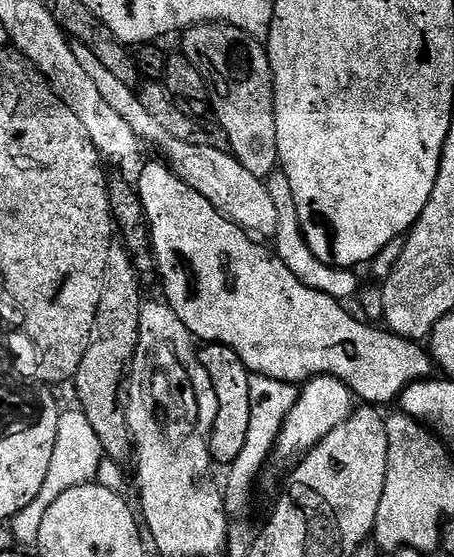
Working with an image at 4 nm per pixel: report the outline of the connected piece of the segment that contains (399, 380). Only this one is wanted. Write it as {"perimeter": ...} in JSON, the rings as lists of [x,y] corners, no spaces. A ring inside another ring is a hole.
{"perimeter":[[[160,160],[146,163],[140,170],[138,189],[140,191],[140,199],[144,205],[144,211],[148,217],[148,228],[152,232],[152,257],[156,260],[155,273],[157,275],[160,274],[161,280],[164,281],[163,301],[168,303],[168,306],[178,316],[178,320],[182,320],[182,324],[186,324],[186,328],[192,333],[193,339],[199,340],[201,343],[203,343],[202,341],[221,342],[224,345],[208,346],[205,350],[203,347],[199,351],[202,368],[206,368],[206,372],[210,372],[210,384],[214,384],[214,392],[218,396],[218,416],[214,420],[212,435],[208,438],[210,456],[217,467],[230,467],[232,462],[238,460],[238,456],[242,453],[242,448],[246,446],[247,433],[250,429],[250,372],[273,378],[276,381],[293,384],[303,384],[309,382],[311,378],[321,376],[336,378],[338,381],[346,383],[361,403],[377,408],[384,408],[387,402],[395,403],[402,391],[412,382],[423,382],[433,377],[434,363],[432,355],[425,347],[424,350],[420,347],[423,345],[419,341],[403,338],[392,333],[387,328],[381,328],[376,324],[369,324],[357,317],[355,313],[352,315],[344,307],[347,305],[343,301],[326,296],[322,292],[318,292],[314,288],[302,284],[302,280],[298,280],[298,276],[294,276],[294,272],[290,272],[290,268],[286,268],[286,264],[282,264],[282,260],[277,258],[269,247],[268,250],[264,247],[267,245],[261,244],[253,235],[247,234],[241,226],[234,224],[226,216],[222,216],[222,212],[218,212],[218,208],[214,208],[214,204],[210,204],[210,200],[206,200],[206,196],[198,196],[198,192],[194,192],[194,188],[190,188],[190,184],[186,184],[177,174],[174,174],[171,166]]]}

